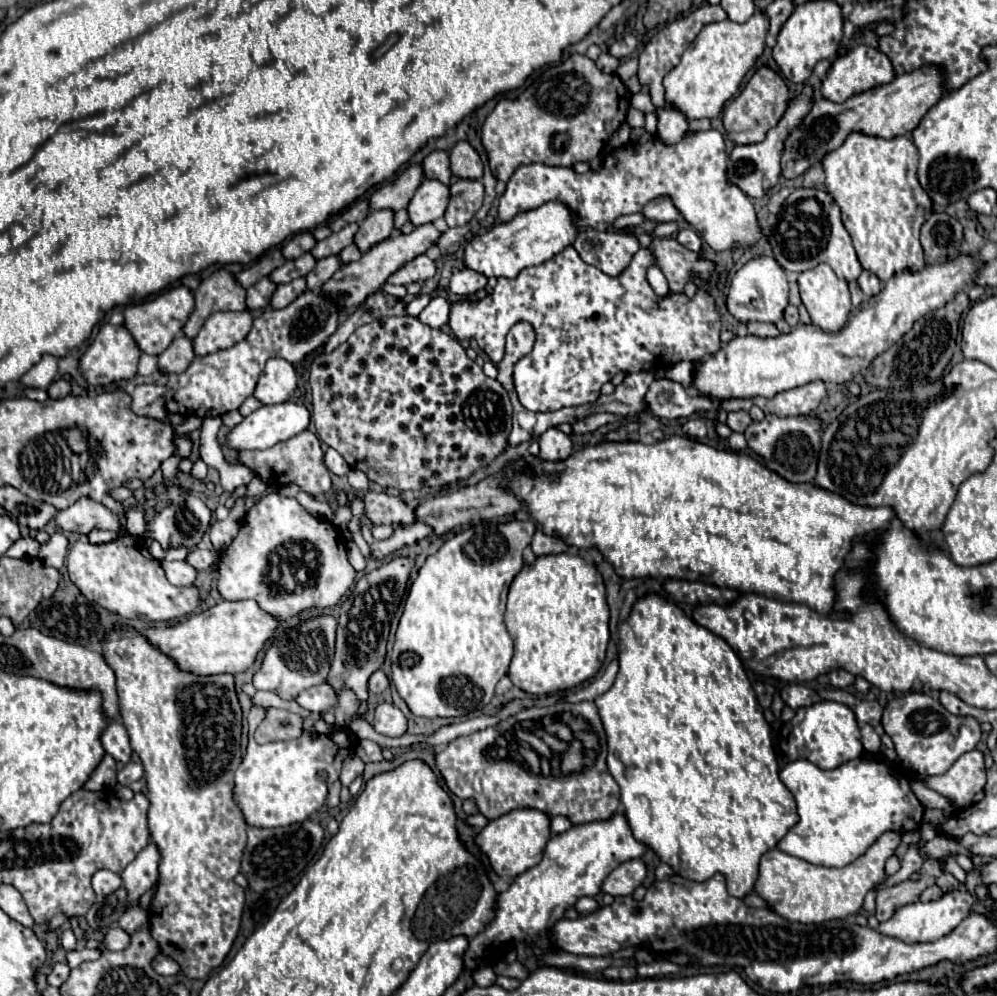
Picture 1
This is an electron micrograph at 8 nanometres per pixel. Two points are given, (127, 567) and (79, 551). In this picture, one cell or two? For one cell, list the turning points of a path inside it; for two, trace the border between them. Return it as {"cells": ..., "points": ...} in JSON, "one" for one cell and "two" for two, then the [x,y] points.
{"cells":"one","points":[[128,565],[107,572],[91,553]]}

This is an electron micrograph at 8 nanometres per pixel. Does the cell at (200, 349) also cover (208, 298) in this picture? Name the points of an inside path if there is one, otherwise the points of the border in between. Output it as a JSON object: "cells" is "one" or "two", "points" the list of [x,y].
{"cells":"two","points":[[193,340],[205,324],[205,321],[213,313],[217,313],[217,311],[248,310]]}

